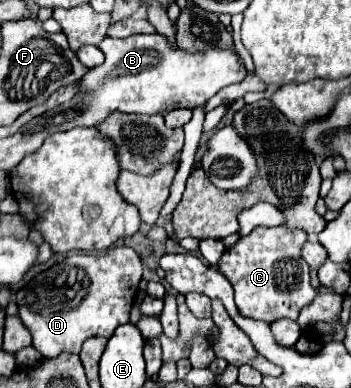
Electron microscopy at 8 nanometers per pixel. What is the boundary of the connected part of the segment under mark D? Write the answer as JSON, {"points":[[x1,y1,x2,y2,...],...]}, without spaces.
{"points":[[111,247,107,253,75,253,65,257,61,263,49,267,31,279,23,289,17,291,19,317,33,337,33,347,43,353,43,357,57,357,63,351,79,353,85,339,93,335,111,337,113,331,129,321,129,311,137,295,141,281,141,259,131,247]]}

